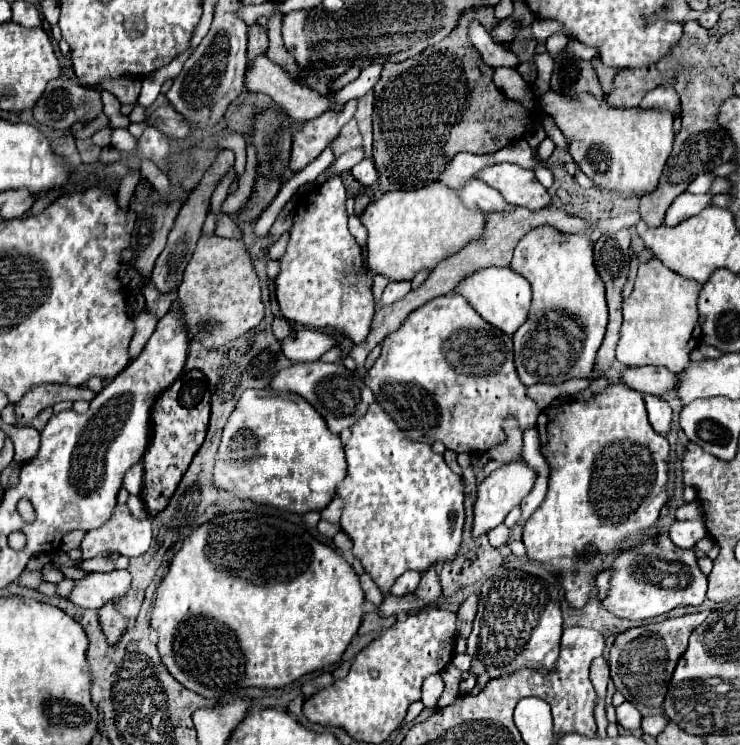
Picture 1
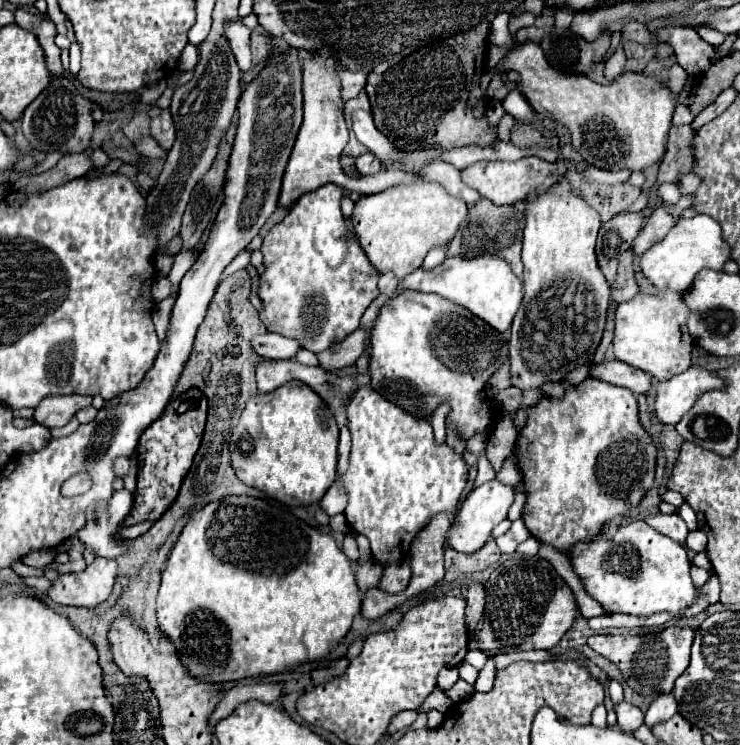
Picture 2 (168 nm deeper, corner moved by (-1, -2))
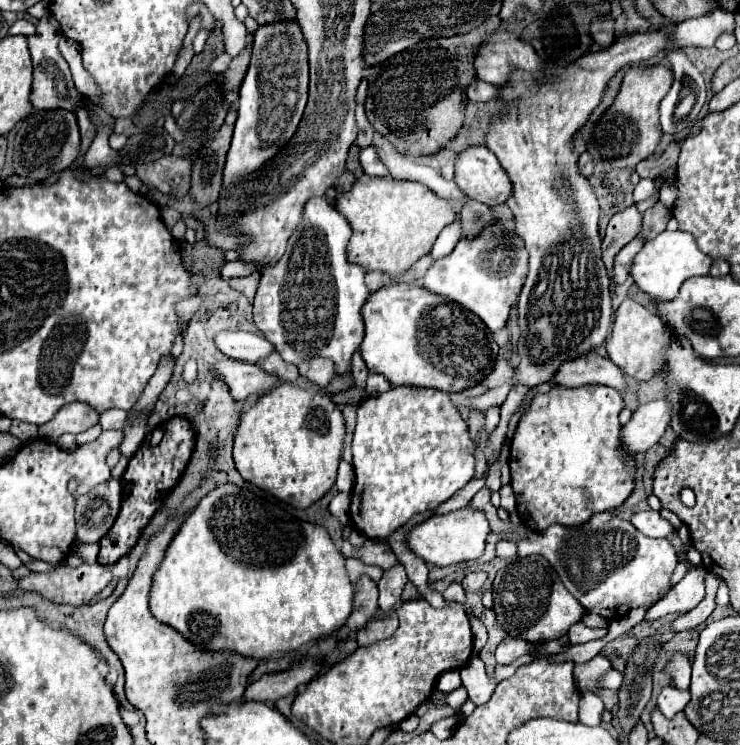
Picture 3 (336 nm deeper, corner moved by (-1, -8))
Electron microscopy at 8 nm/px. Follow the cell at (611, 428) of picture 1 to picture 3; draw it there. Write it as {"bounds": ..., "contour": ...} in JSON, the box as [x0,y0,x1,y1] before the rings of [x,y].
{"bounds":[509,385,635,531],"contour":[[[585,385],[585,387],[577,387],[577,389],[569,389],[569,387],[555,387],[549,393],[539,393],[531,399],[527,411],[521,415],[521,421],[517,425],[517,431],[513,435],[511,441],[511,455],[509,455],[509,467],[511,467],[511,487],[513,493],[517,497],[517,513],[519,519],[533,531],[545,531],[549,525],[563,525],[563,527],[579,527],[583,525],[591,515],[603,513],[603,511],[613,511],[619,505],[623,505],[627,501],[627,497],[633,493],[635,489],[635,457],[631,453],[627,453],[621,447],[621,423],[619,423],[619,413],[623,411],[623,397],[619,391],[605,387],[605,385]]]}

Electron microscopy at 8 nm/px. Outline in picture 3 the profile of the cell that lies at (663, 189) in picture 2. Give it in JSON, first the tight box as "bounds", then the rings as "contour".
{"bounds":[635,179,657,201],"contour":[[[641,179],[637,185],[635,185],[635,201],[643,201],[643,199],[649,199],[657,193],[657,185],[653,179]]]}

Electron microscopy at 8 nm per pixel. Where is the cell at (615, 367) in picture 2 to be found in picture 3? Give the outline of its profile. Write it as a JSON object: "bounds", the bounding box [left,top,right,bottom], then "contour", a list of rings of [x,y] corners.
{"bounds":[553,351,627,391],"contour":[[[595,351],[589,355],[581,355],[569,363],[563,363],[563,367],[553,377],[553,383],[563,387],[607,385],[617,391],[625,391],[627,387],[625,373],[609,359],[595,355]]]}

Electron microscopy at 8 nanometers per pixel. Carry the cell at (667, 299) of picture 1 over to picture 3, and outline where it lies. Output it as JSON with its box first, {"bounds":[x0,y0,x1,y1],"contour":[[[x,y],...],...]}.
{"bounds":[607,297,673,381],"contour":[[[627,297],[615,311],[613,331],[607,339],[607,353],[609,353],[609,359],[617,367],[621,367],[627,375],[639,381],[649,381],[663,371],[665,359],[667,359],[665,353],[671,341],[673,341],[673,331],[655,313],[647,311],[641,303]]]}

